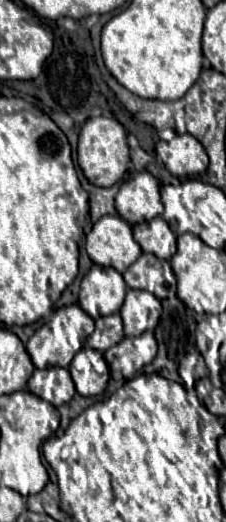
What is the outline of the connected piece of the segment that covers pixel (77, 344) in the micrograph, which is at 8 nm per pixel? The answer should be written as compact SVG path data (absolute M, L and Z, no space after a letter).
M79 304L64 306L55 310L47 324L43 324L27 342L27 352L35 364L35 368L67 368L73 356L83 348L85 338L93 332L93 320L85 314Z

